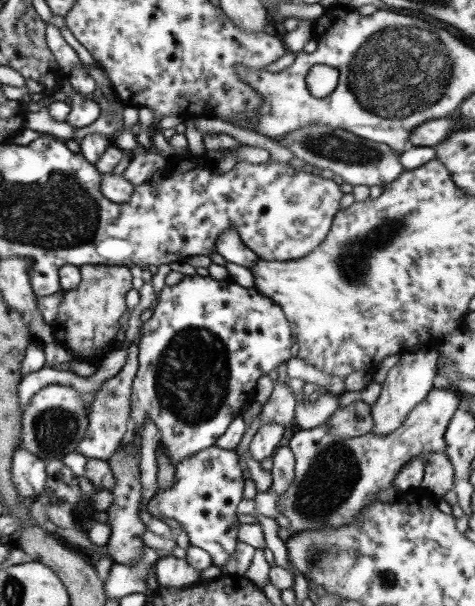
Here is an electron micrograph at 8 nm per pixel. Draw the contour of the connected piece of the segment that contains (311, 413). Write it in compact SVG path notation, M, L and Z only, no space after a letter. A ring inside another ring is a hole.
M332 393L315 396L298 402L294 410L294 424L298 429L311 430L326 423L328 418L339 408L340 395Z

